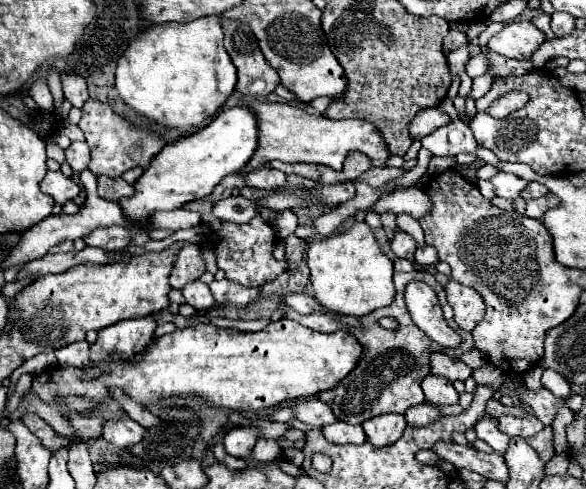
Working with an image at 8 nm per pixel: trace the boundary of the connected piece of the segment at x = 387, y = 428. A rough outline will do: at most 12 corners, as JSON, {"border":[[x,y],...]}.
{"border":[[399,413],[363,423],[373,447],[393,445],[405,427]]}

